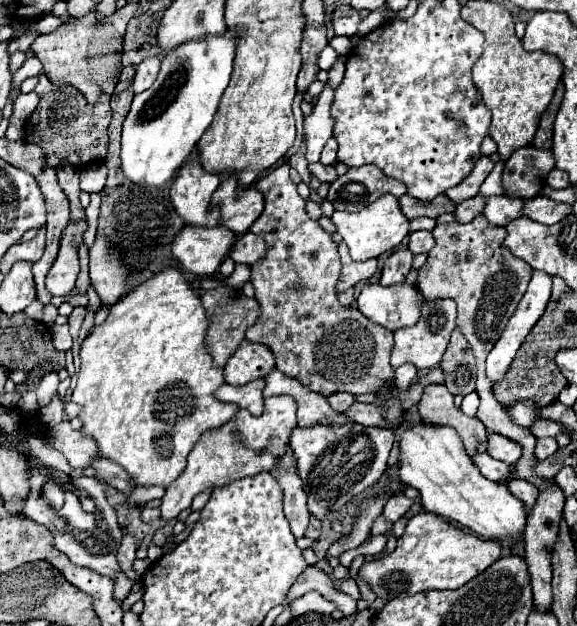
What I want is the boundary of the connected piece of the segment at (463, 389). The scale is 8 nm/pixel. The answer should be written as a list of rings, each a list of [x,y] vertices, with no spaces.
[[[455,329],[449,339],[441,369],[445,373],[445,387],[451,395],[467,395],[475,391],[475,359],[459,329]]]

